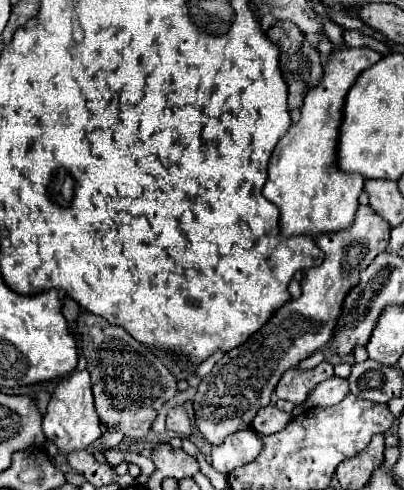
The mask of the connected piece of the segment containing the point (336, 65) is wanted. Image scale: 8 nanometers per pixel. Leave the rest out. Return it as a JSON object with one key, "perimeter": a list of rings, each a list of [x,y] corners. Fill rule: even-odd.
{"perimeter":[[[343,47],[335,49],[325,63],[323,79],[313,87],[301,107],[299,123],[291,125],[283,139],[277,143],[271,161],[269,177],[263,187],[263,195],[275,203],[281,211],[281,233],[283,235],[321,235],[349,229],[353,225],[359,195],[363,191],[365,179],[361,175],[349,175],[335,167],[335,147],[337,129],[341,121],[343,99],[357,75],[367,67],[375,65],[381,55],[369,47]]]}

